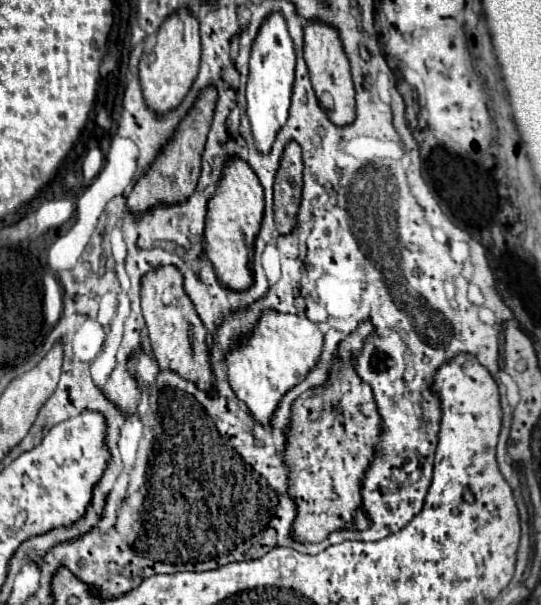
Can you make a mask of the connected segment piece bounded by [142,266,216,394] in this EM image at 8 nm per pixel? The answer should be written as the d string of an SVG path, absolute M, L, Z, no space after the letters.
M162 266L162 270L154 270L154 274L142 278L142 310L158 370L176 372L184 380L194 382L198 390L212 394L216 376L212 372L210 346L206 342L208 334L198 314L194 314L194 304L186 298L186 292L182 290L182 274L178 274L174 266Z

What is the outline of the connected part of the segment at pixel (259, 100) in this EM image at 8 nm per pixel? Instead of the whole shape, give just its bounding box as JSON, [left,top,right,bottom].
[246,14,296,154]

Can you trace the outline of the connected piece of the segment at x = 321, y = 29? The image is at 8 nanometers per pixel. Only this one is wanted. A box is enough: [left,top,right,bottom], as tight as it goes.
[304,22,356,126]

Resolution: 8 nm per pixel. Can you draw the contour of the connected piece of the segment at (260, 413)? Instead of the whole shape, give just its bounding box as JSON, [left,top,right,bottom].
[226,310,324,428]

